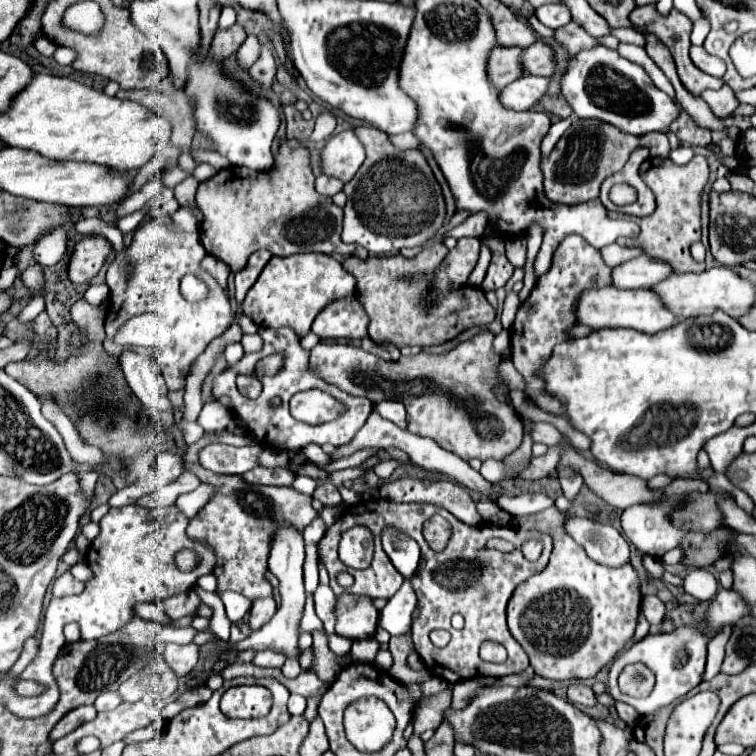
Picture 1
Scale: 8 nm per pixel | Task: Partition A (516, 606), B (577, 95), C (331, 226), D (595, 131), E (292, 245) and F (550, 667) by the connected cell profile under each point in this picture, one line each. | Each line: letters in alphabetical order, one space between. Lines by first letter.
A F
B
C E
D

